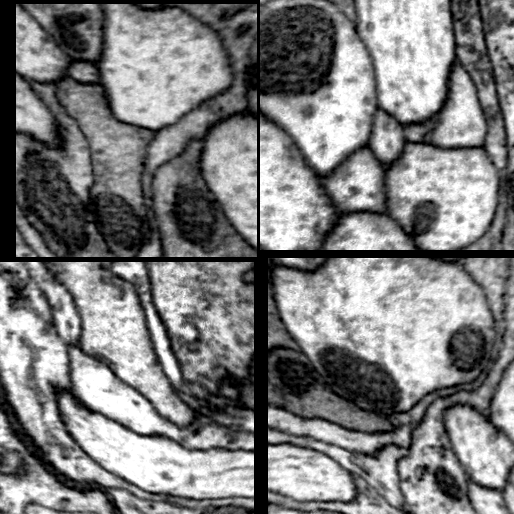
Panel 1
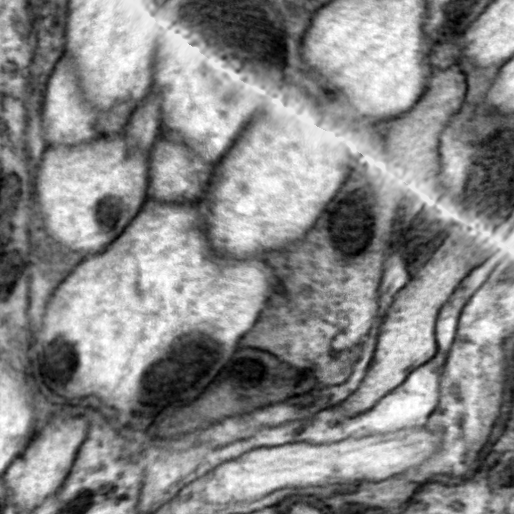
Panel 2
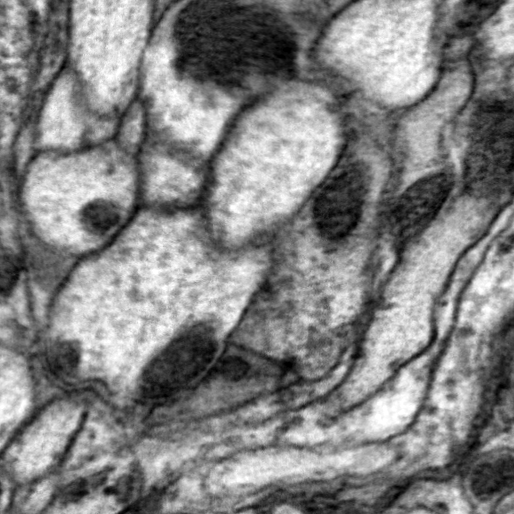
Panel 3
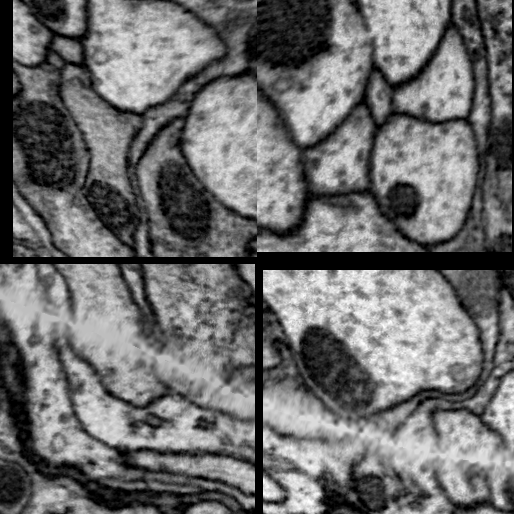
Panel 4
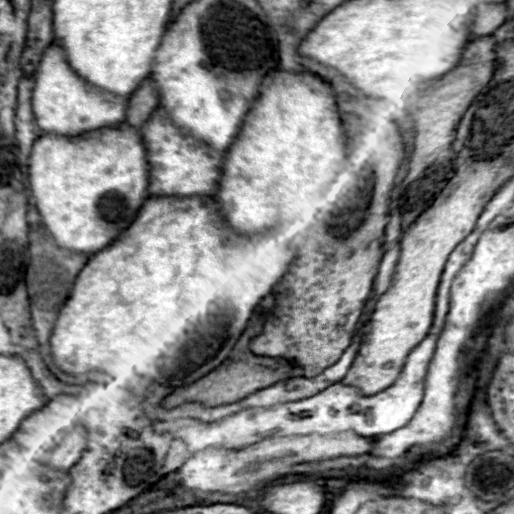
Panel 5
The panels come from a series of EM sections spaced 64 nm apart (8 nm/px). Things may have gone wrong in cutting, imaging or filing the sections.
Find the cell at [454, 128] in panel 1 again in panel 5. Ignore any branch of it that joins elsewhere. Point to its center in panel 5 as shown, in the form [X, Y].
[66, 103]

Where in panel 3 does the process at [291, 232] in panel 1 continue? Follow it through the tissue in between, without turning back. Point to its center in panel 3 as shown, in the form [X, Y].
[289, 145]

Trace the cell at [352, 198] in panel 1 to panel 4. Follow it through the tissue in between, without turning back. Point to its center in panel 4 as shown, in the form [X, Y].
[341, 163]

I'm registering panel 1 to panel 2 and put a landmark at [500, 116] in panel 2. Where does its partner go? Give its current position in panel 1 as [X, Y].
[27, 121]

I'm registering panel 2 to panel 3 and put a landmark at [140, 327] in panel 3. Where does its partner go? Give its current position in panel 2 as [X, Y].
[140, 324]

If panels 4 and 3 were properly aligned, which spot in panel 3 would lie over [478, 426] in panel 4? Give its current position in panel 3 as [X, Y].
[44, 413]

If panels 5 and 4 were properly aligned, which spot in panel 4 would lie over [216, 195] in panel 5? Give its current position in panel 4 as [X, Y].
[302, 188]

